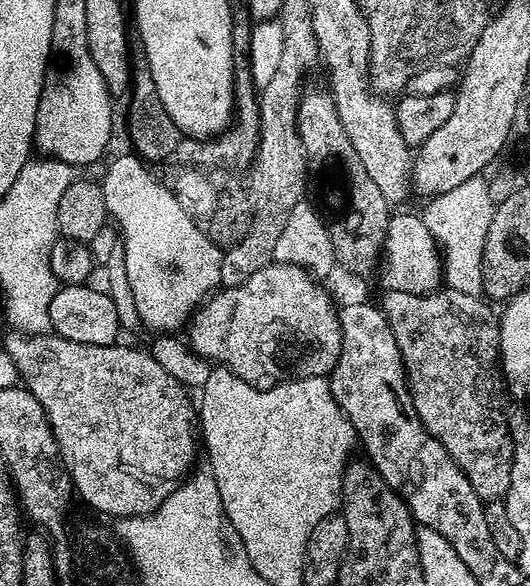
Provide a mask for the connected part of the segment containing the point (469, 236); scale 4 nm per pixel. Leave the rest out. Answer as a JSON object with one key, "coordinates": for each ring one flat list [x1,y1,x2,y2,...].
{"coordinates":[[482,176,469,179,467,185,459,187,451,195,430,198,427,207,421,211,425,227,442,247,441,277,446,288,464,292,467,295,480,296,483,286,479,277,479,253,483,235,489,222,489,199,483,184,487,181]]}

